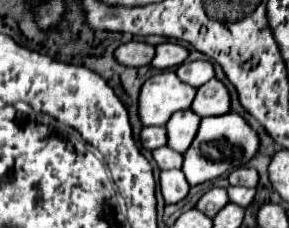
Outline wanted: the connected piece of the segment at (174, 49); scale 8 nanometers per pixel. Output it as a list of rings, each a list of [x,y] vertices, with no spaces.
[[[163,43],[157,45],[157,53],[155,59],[151,61],[151,65],[155,69],[171,69],[171,67],[179,67],[189,55],[189,49],[185,45],[179,43]]]

